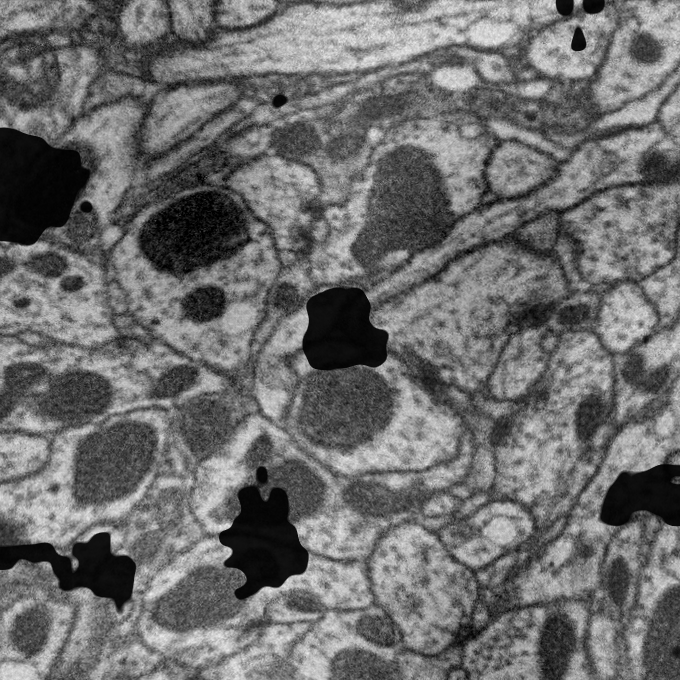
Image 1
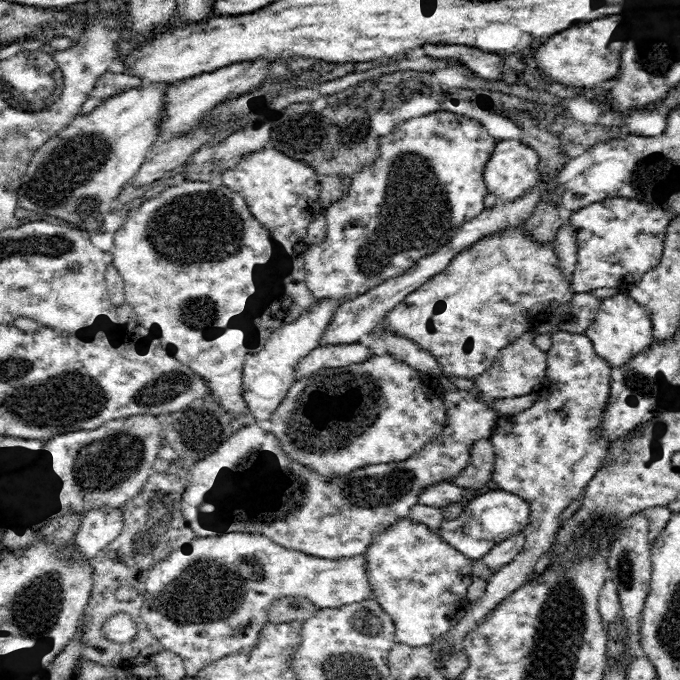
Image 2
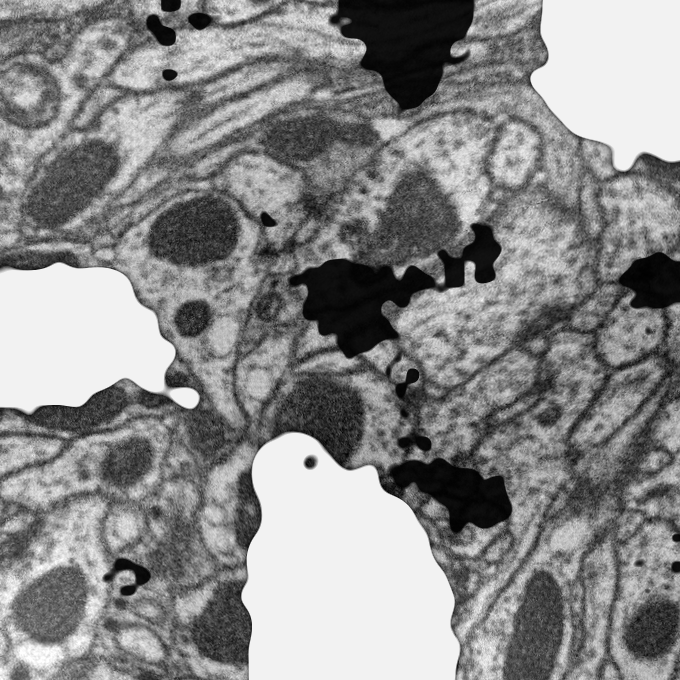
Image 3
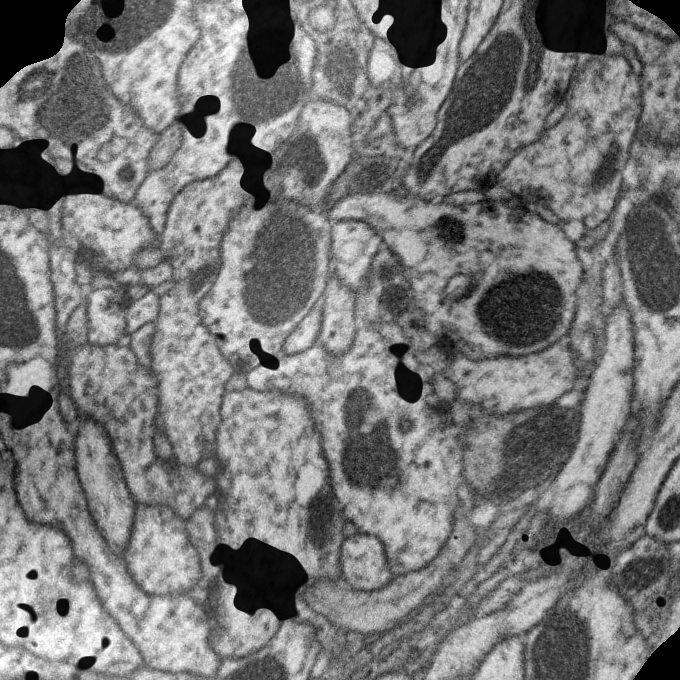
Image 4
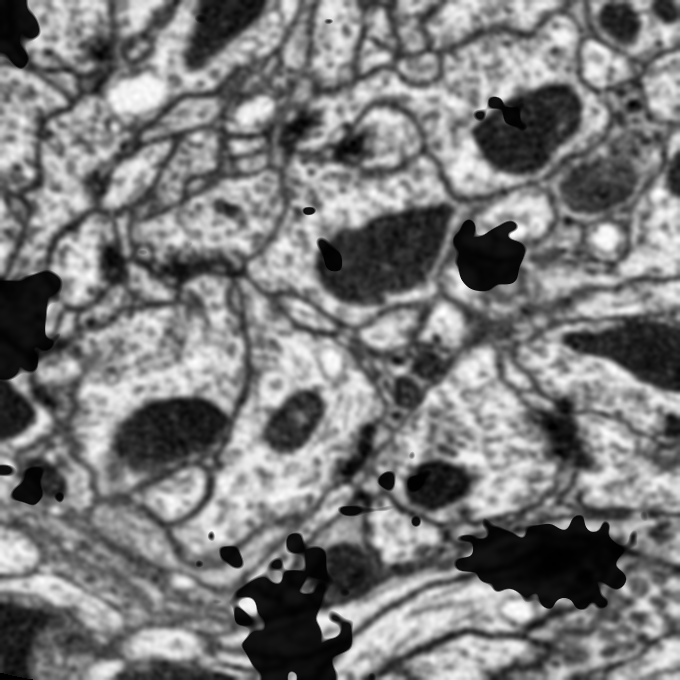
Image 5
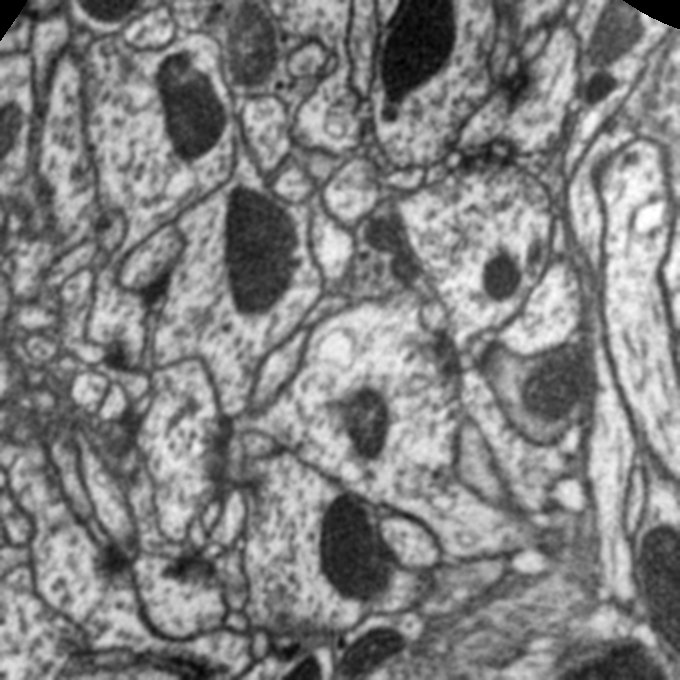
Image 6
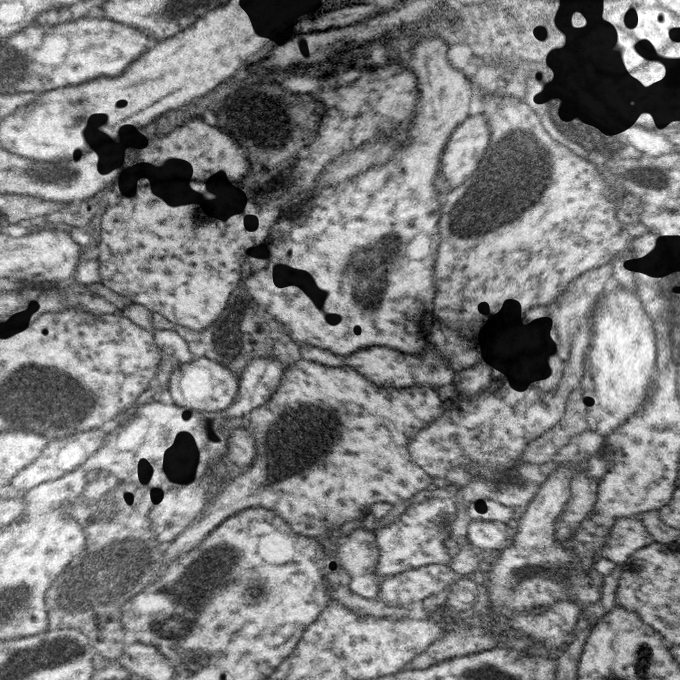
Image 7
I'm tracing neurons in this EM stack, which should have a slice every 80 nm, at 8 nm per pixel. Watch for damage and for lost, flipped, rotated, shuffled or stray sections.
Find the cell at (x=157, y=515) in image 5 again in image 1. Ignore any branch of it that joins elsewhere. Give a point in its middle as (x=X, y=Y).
(x=514, y=169)

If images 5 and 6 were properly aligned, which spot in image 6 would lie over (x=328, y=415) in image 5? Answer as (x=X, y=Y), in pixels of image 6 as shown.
(x=381, y=381)

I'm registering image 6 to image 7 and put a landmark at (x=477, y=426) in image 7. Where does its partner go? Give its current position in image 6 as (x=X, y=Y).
(x=188, y=441)

